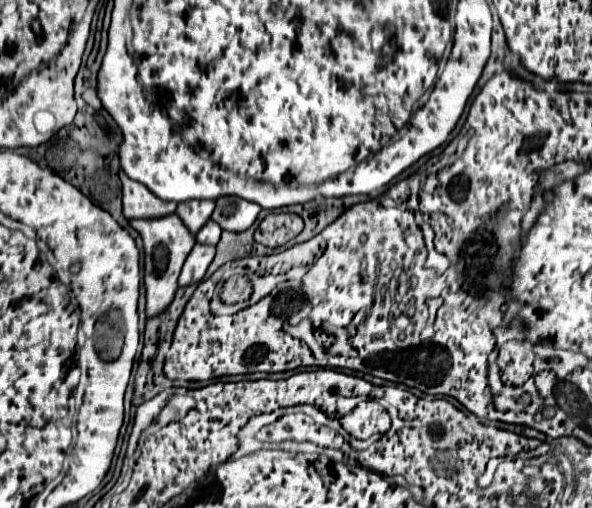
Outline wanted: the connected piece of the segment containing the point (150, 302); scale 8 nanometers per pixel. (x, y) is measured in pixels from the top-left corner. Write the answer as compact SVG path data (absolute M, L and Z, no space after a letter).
M168 214L162 218L146 218L146 220L130 220L130 226L144 240L144 286L146 286L146 316L160 314L172 302L174 292L178 288L178 276L186 256L196 244L194 234L184 226L178 214Z

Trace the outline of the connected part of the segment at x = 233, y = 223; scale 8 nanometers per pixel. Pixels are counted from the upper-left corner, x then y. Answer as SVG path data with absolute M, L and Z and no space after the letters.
M220 196L216 200L216 208L212 212L212 220L220 224L222 230L228 232L244 232L248 230L256 216L260 214L260 206L248 202L238 196Z

